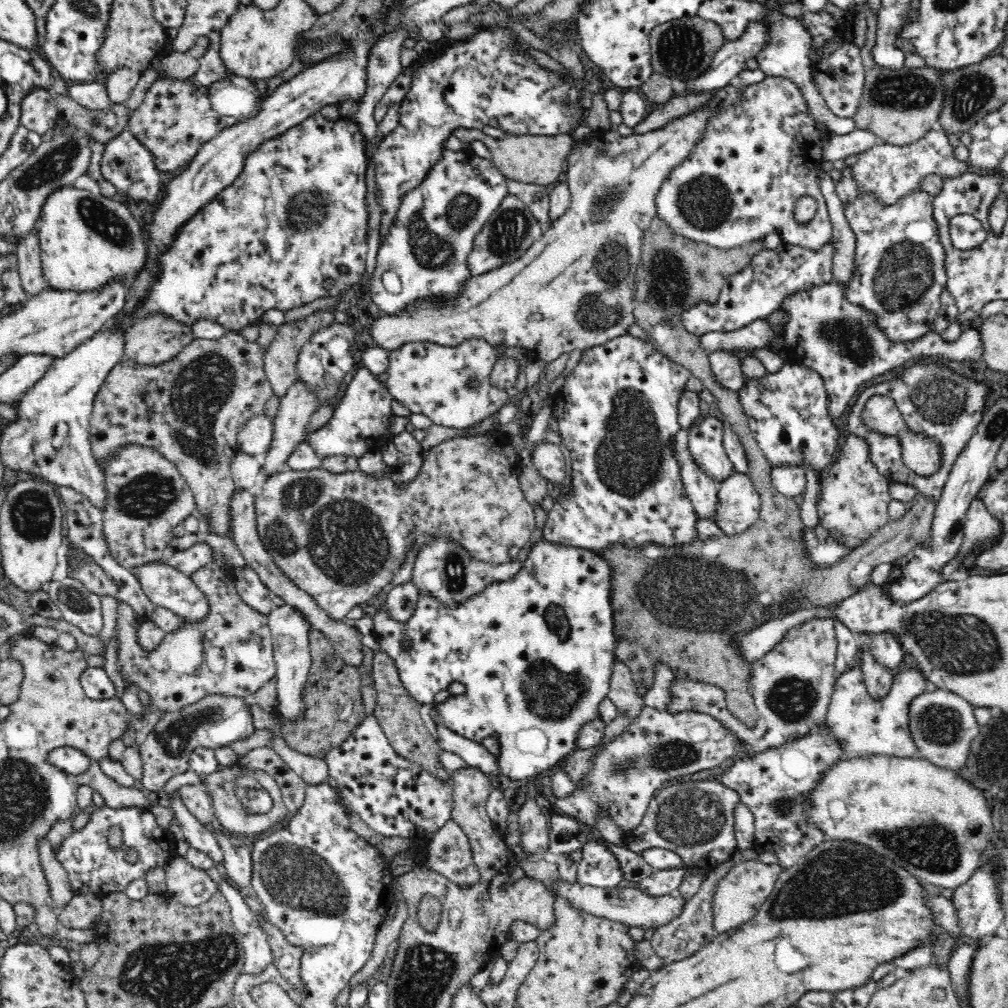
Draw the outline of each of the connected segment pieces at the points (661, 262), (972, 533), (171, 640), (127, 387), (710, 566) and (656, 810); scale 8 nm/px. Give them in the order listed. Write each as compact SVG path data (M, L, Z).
M644 236L644 246L648 244L656 248L658 256L654 256L654 260L650 260L648 264L644 262L644 272L648 272L650 264L654 264L654 270L650 272L652 278L646 278L650 288L646 300L635 298L633 301L635 323L642 328L648 342L652 343L662 356L675 364L684 364L684 360L678 358L678 346L674 346L672 340L690 336L688 344L700 344L700 336L694 336L686 330L681 315L698 304L714 306L727 279L747 268L752 258L765 250L765 245L763 241L750 241L734 249L722 250L690 241L685 236Z
M976 492L970 502L964 532L963 543L958 554L941 570L941 575L945 580L949 580L950 574L959 568L958 564L961 564L962 558L970 550L974 550L974 548L980 550L983 546L990 545L992 541L996 540L998 534L1002 534L1000 521L988 513L984 501L979 497L979 492Z
M211 560L190 577L206 595L210 605L209 615L207 619L199 623L182 622L174 632L166 633L164 640L156 650L141 650L138 642L137 632L147 619L126 602L119 600L118 606L116 606L114 639L117 642L116 660L119 674L126 682L127 688L136 693L141 690L149 694L153 705L164 713L181 710L188 704L198 702L206 694L227 694L250 699L250 696L256 693L265 682L275 678L273 638L268 617L242 601L234 586L231 573L218 567L218 564Z
M230 331L225 334L221 339L208 340L195 338L188 346L185 346L176 358L169 360L166 364L154 366L138 367L132 361L122 360L110 374L106 376L102 388L98 391L97 397L94 399L93 411L91 419L89 420L89 437L91 442L91 450L93 451L94 458L100 465L106 458L110 458L110 454L118 452L118 448L126 444L143 444L144 446L154 447L162 456L165 456L170 462L173 462L181 475L186 479L187 485L191 488L194 495L194 505L196 509L206 519L208 532L214 533L218 536L226 536L228 541L233 543L233 534L231 534L231 521L232 521L232 507L231 498L236 492L237 486L231 477L230 463L232 457L238 451L238 443L236 442L236 434L242 428L242 424L254 414L262 414L266 402L274 396L274 391L267 381L267 377L263 368L263 354L260 346L255 342L246 341L240 332Z
M706 350L704 356L696 364L698 368L688 368L692 376L698 378L704 388L714 396L719 410L726 416L726 423L740 437L741 445L746 451L749 462L747 474L755 488L761 495L761 512L758 520L744 532L726 535L722 534L707 539L696 539L689 545L681 547L667 547L650 543L645 547L626 547L614 545L600 554L610 566L613 566L613 592L611 605L613 610L615 655L622 661L637 686L637 693L644 696L654 684L654 666L661 660L665 662L678 679L703 682L722 688L728 710L748 727L756 726L758 710L755 707L753 692L751 691L751 670L753 662L749 662L739 653L735 644L735 635L751 631L758 625L774 619L780 619L802 608L828 607L839 604L845 598L858 593L858 589L871 584L872 571L879 564L892 564L900 557L906 556L916 547L931 545L931 530L935 514L935 506L930 499L916 496L910 504L906 516L898 520L890 520L885 527L878 529L863 545L852 549L838 562L830 565L814 565L803 544L804 525L800 521L800 499L788 498L780 495L771 484L771 470L773 466L766 460L760 450L757 440L749 427L748 417L744 414L739 401L739 394L722 386L714 373Z
M689 781L660 789L660 792L649 801L646 814L640 824L625 834L628 848L638 855L649 849L662 848L680 856L681 862L687 869L694 868L705 872L712 870L728 862L739 850L734 826L734 806L739 801L740 797L734 790L715 781Z

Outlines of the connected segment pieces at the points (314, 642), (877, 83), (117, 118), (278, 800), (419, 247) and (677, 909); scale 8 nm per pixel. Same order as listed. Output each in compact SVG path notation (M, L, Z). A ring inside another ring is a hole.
M311 631L309 651L311 667L303 690L303 701L306 714L296 722L282 721L282 733L286 744L304 756L326 760L330 750L340 746L355 733L355 727L366 716L363 698L361 697L361 674L359 667L346 665L334 647L318 631Z
M869 8L866 16L867 31L865 44L860 48L862 65L864 65L865 82L862 88L858 110L852 116L856 128L874 133L884 143L904 146L922 138L929 130L937 128L944 89L936 69L904 67L892 70L880 66L873 57L873 48L878 38L878 13Z
M51 88L48 93L56 101L62 118L98 142L104 144L127 129L130 110L126 103L111 103L108 108L89 110L68 95L58 94Z
M226 767L222 771L217 771L212 776L202 777L204 783L206 783L206 792L212 797L213 813L215 816L216 824L222 829L228 828L232 833L238 835L248 836L250 838L258 836L263 832L266 832L269 828L272 828L275 824L278 824L286 818L288 809L284 804L283 797L278 787L278 784L263 770L256 770L256 779L259 785L261 785L272 798L272 808L267 813L262 814L248 814L244 813L244 807L240 805L239 798L235 796L235 779L239 774L238 767Z
M442 150L440 158L430 166L426 178L414 190L405 194L394 224L390 227L390 234L386 235L386 240L380 246L368 292L374 305L378 305L383 314L392 315L402 313L419 299L456 297L461 286L473 278L467 261L474 240L508 194L507 179L492 160L468 150ZM385 272L394 272L400 279L402 290L398 294L392 294L384 287L382 275Z
M562 881L557 886L554 895L566 898L578 910L608 920L623 922L628 927L643 927L644 932L650 929L656 930L678 918L678 915L685 908L686 902L688 902L687 898L684 898L679 892L652 896L646 894L641 888L600 888L566 881Z

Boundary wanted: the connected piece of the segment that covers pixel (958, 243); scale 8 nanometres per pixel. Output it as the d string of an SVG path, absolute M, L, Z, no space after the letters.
M956 215L951 220L949 228L952 243L959 250L978 248L988 238L983 224L972 215Z

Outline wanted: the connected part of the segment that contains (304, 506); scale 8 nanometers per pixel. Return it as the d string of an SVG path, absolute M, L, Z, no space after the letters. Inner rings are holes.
M476 434L468 437L449 438L444 442L440 442L438 446L432 446L432 448L428 449L422 448L421 453L426 454L426 456L421 456L418 474L416 474L408 484L397 484L393 476L391 476L390 469L384 470L384 472L378 474L378 476L372 476L359 468L358 470L346 470L346 472L343 473L330 472L322 467L307 471L282 470L282 472L268 477L264 481L262 490L258 490L255 493L256 521L259 537L284 575L290 577L290 580L298 585L300 590L308 593L308 595L318 603L318 606L330 615L330 618L340 621L346 620L346 614L348 614L354 606L360 606L362 608L363 605L367 604L371 598L374 598L386 585L390 586L393 576L405 563L407 554L412 549L416 549L416 554L418 554L421 547L425 547L434 539L444 538L446 541L458 543L458 545L462 546L462 549L466 549L466 553L470 553L470 557L476 559L476 561L497 565L516 560L518 552L520 552L520 550L524 548L524 544L530 540L532 530L536 528L536 521L534 521L533 505L526 500L525 494L521 489L518 472L516 472L516 480L506 480L506 470L510 470L510 466L512 466L512 462L508 460L508 452L504 452L504 448L506 448L506 437L507 436L502 436L502 448L496 444L496 440L494 440L494 444L492 444L492 440L490 440L488 436Z

